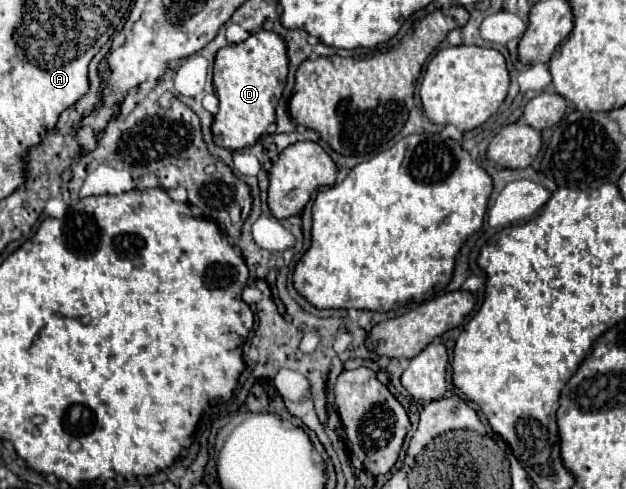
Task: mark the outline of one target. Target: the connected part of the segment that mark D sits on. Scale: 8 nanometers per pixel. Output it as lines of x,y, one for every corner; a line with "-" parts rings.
256,31
238,45
228,45
216,53
214,89
220,101
220,111
214,117
214,143
230,151
252,147
260,135
276,119
276,87
283,73
288,73
286,41
274,31

